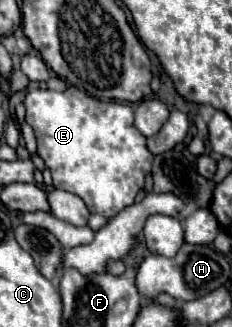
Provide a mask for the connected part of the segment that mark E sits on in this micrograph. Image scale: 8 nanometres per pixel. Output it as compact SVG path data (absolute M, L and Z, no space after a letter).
M68 86L64 92L54 90L30 90L24 98L26 122L32 126L38 140L38 156L52 172L54 188L80 196L88 210L104 218L114 218L126 206L134 204L136 194L144 186L144 178L152 168L152 154L146 148L146 138L134 126L134 110L124 102L102 102L88 96L76 86Z

